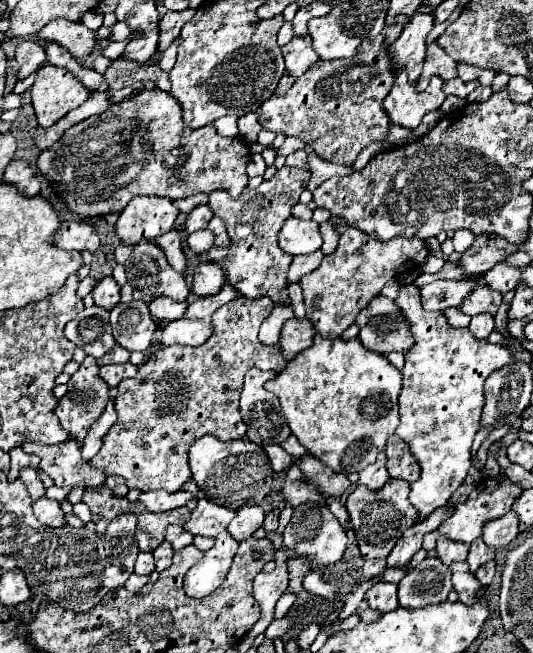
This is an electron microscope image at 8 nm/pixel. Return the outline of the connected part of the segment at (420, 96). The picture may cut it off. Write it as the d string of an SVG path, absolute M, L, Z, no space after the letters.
M398 73L388 97L384 99L384 111L392 123L414 129L428 111L438 109L446 99L442 83L440 77L434 77L426 91L418 91L416 85L408 81L406 73Z

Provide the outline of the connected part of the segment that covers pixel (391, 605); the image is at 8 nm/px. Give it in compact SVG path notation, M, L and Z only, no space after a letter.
M374 583L366 591L366 601L370 603L372 609L380 613L394 611L398 607L398 597L396 597L396 585L394 583Z

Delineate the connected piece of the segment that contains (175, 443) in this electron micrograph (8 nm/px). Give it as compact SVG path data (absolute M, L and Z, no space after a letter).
M238 297L222 305L214 313L214 321L212 321L214 331L206 343L202 343L200 347L182 347L182 345L162 347L144 365L140 365L136 377L120 381L120 385L116 387L118 395L114 399L118 421L102 437L102 447L88 461L88 465L100 469L106 477L108 475L124 477L128 489L138 489L138 491L164 489L172 493L178 491L192 477L188 465L188 449L192 441L208 433L222 441L244 437L246 425L242 423L238 409L238 397L242 391L244 373L250 367L262 367L280 373L288 365L288 361L280 353L280 343L260 345L258 339L258 329L262 321L270 315L272 307L274 301L270 297L258 297L258 299Z

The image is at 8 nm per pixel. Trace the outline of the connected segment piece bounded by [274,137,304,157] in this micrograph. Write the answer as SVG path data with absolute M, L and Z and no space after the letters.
M286 137L284 139L284 145L280 147L280 149L274 149L276 151L276 155L288 155L288 153L292 153L292 151L296 151L296 149L302 149L304 147L304 143L300 141L300 139L294 139L294 137Z

